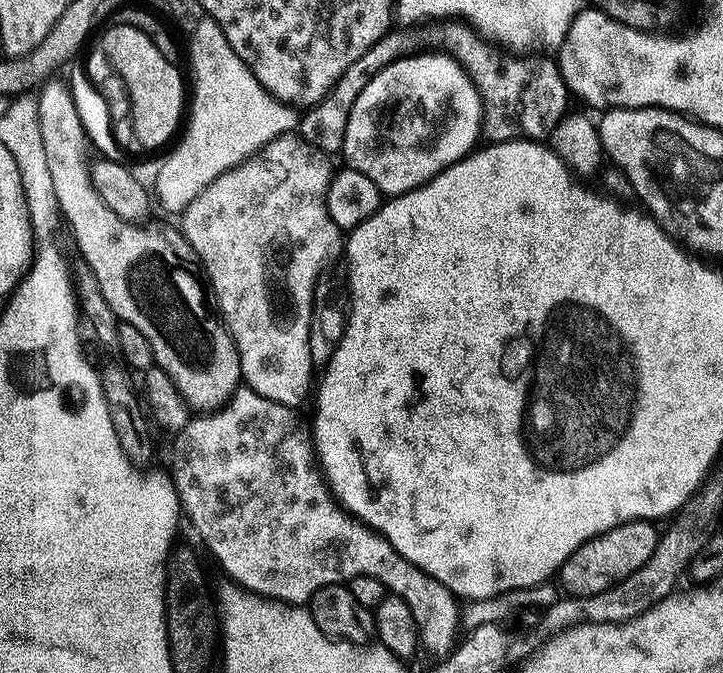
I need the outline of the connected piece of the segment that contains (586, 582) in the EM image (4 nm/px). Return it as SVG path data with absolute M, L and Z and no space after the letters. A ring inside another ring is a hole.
M631 520L625 524L614 526L593 540L587 540L560 567L558 584L564 588L569 597L590 596L601 594L608 587L622 582L628 576L638 571L655 553L658 539L658 529L655 523L647 520ZM564 587L564 588L563 588Z

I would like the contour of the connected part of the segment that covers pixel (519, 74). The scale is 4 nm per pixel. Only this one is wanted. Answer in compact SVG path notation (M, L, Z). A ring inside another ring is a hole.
M444 18L439 22L424 22L419 26L404 26L399 30L401 32L389 30L381 40L374 42L374 46L370 50L366 50L366 54L362 54L362 58L358 58L358 62L353 62L350 70L346 70L346 74L342 74L342 78L338 78L338 82L334 82L334 86L326 94L326 98L313 104L299 117L298 132L304 137L304 140L323 152L339 153L344 146L346 122L350 118L350 110L354 106L354 102L358 102L358 94L362 94L362 90L366 90L368 77L386 70L386 66L390 66L395 60L401 60L403 56L414 56L425 50L439 50L446 56L452 56L474 82L480 95L480 105L483 108L482 136L485 141L499 142L520 137L525 140L543 141L545 138L551 137L554 126L558 126L558 122L569 111L570 93L568 87L564 85L560 65L555 59L547 60L544 56L507 56L506 53L499 52L499 50L504 50L485 39L471 23L460 18Z

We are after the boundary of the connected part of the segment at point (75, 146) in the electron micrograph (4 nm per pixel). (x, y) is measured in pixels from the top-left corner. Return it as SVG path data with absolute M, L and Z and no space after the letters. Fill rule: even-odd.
M52 78L43 85L41 92L37 104L42 146L46 146L46 166L50 170L50 182L54 182L53 194L59 215L68 219L72 236L80 247L77 248L78 255L86 258L90 270L98 278L102 295L116 319L134 326L149 342L155 367L170 374L170 382L178 386L178 394L182 394L189 409L196 414L216 412L241 387L240 359L236 343L220 314L220 304L215 295L210 294L208 277L194 246L190 246L179 227L123 220L110 210L110 206L106 206L106 202L102 202L98 190L94 190L88 156L90 143L74 108L70 88L63 79Z

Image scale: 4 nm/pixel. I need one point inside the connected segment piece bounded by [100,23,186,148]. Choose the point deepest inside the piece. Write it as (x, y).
(157, 92)

